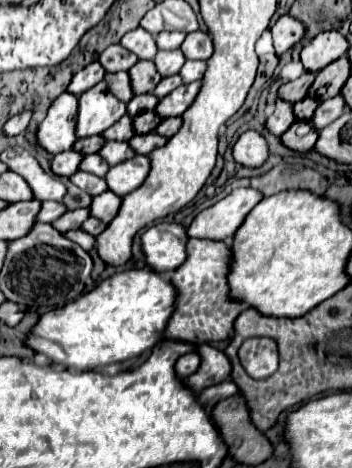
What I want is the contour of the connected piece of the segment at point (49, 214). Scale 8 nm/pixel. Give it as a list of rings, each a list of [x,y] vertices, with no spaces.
[[[47,200],[43,202],[41,206],[41,214],[37,216],[37,222],[55,222],[61,214],[67,212],[67,206],[63,202],[53,202],[53,200]]]

